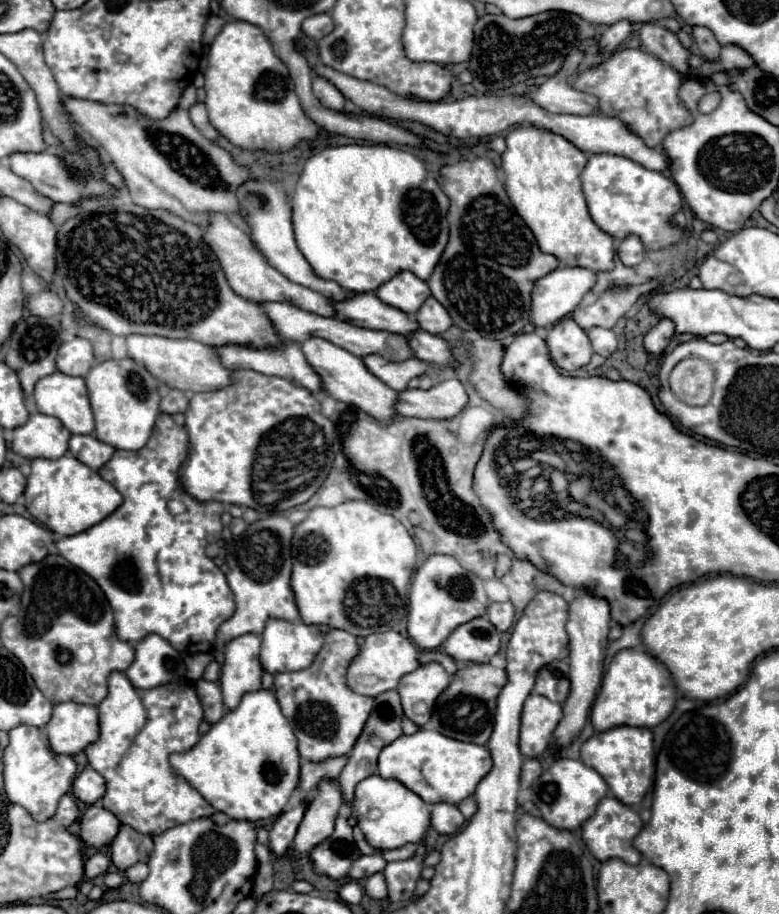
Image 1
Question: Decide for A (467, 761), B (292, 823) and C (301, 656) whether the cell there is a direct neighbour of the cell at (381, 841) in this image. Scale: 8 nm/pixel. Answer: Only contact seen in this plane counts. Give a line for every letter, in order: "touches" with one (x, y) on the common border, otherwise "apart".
A: touches (405, 787)
B: apart
C: apart

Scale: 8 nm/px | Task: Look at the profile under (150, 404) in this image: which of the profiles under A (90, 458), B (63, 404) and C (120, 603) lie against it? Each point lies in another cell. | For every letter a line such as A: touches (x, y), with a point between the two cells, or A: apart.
A: touches (104, 442)
B: touches (91, 409)
C: touches (146, 443)

